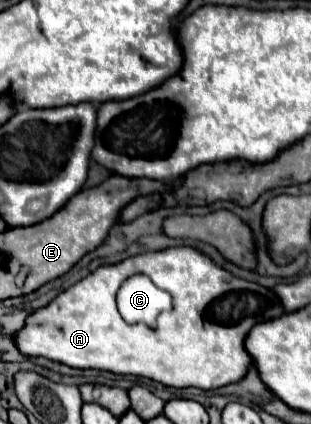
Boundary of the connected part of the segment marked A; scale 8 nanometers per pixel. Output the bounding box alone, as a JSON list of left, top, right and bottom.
[16,245,286,391]

